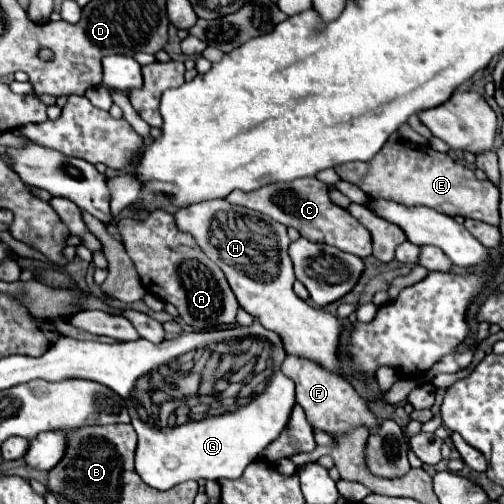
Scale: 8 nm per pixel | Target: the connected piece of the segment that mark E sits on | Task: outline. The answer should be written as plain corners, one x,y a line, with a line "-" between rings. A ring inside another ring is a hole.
388,141
372,161
352,161
338,165
336,173
344,181
358,185
370,199
388,199
406,207
424,205
444,215
462,215
496,227
500,225
498,187
494,187
490,181
478,181
470,167
450,159
446,153
434,151
432,147
416,145
410,141

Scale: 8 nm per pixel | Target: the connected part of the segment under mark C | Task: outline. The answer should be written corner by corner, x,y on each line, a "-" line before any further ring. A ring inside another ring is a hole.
316,177
296,179
290,183
272,183
252,193
236,189
226,197
226,201
266,213
272,219
284,223
286,227
296,227
298,233
310,241
338,247
340,251
352,253
356,257
366,257
368,253
372,253
372,237
368,229
364,229
346,209
334,205
328,197
328,187

